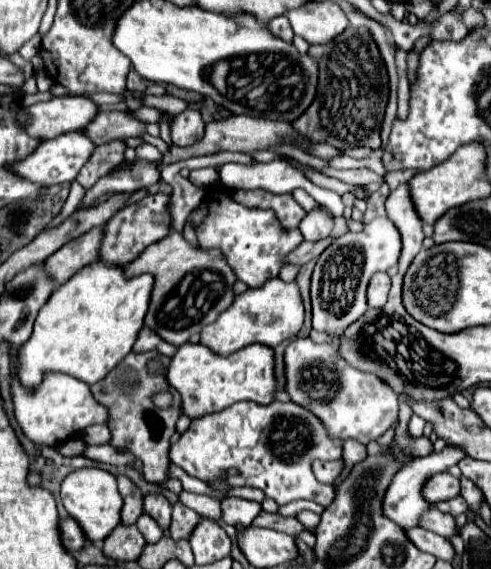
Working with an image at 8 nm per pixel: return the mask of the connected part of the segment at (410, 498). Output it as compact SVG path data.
M446 447L444 451L440 453L430 453L428 457L420 457L420 459L414 459L410 465L402 467L394 477L392 477L392 483L390 483L390 489L386 489L386 497L382 499L382 509L386 513L386 517L390 517L390 521L394 521L396 525L402 525L404 529L408 527L418 527L418 517L430 509L430 505L424 501L422 497L422 485L426 483L426 477L434 475L434 473L442 473L442 471L448 471L448 467L456 465L460 459L464 459L466 453L462 449L452 449L452 447Z

